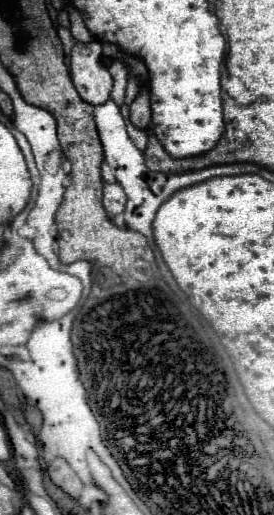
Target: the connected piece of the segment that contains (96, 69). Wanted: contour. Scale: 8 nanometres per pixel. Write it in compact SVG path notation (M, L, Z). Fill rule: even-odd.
M77 42L73 46L71 78L79 96L85 102L97 106L109 100L113 78L101 62L101 42L89 42L89 44Z

